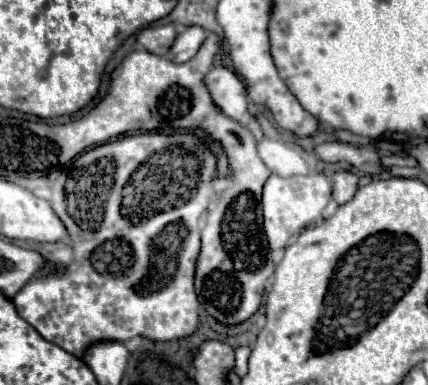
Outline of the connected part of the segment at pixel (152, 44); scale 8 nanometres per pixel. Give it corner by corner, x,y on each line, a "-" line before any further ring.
166,24
166,26
152,26
152,28
144,28
138,34
138,44
144,46
148,52
158,54
158,56
166,56
176,40
178,28
176,24

